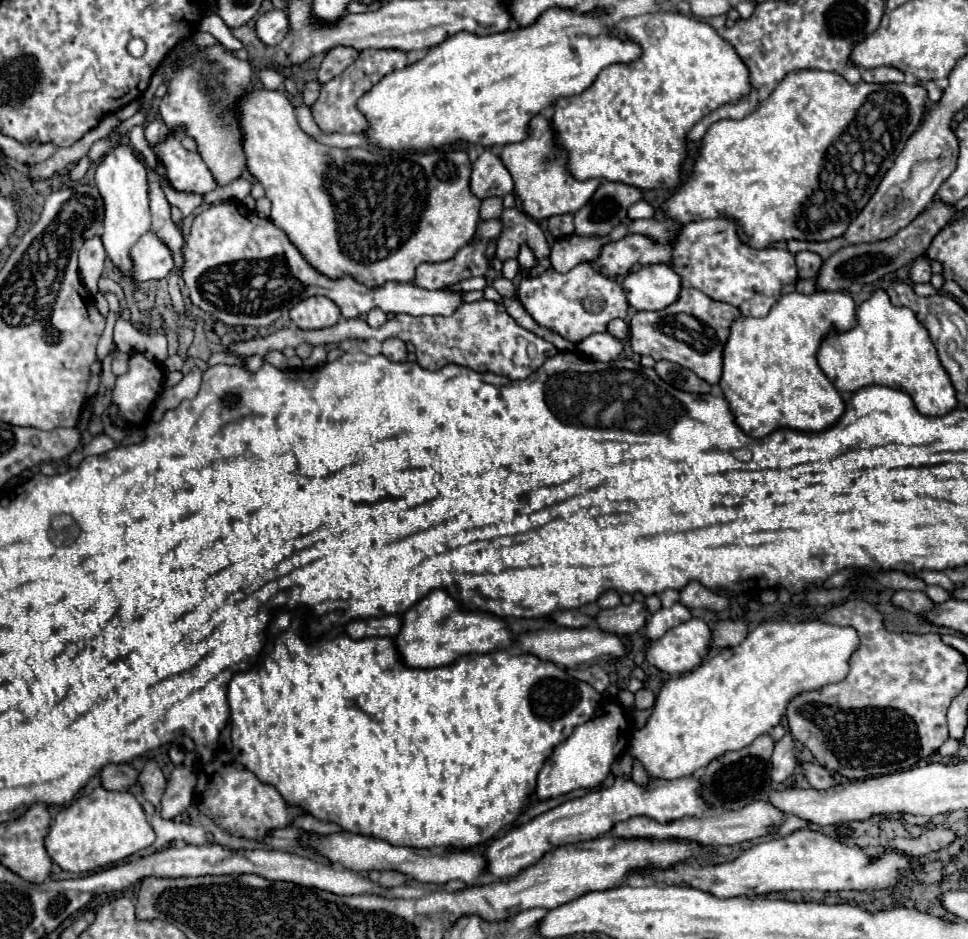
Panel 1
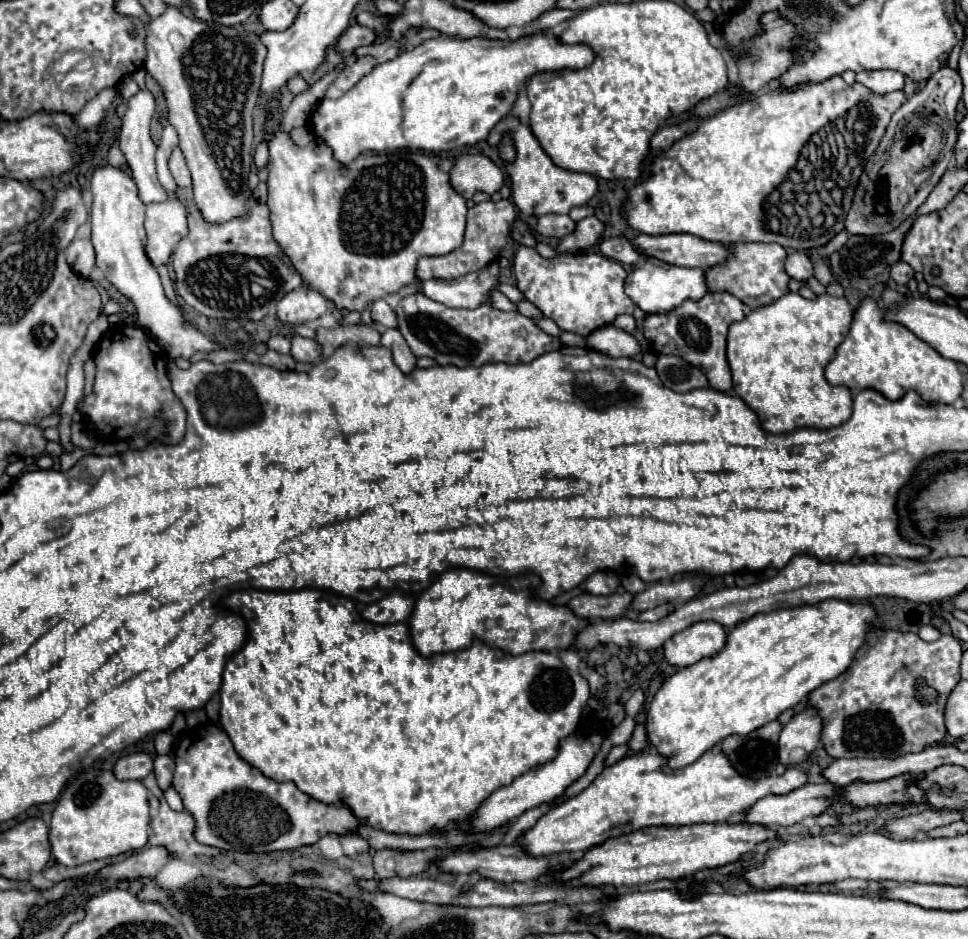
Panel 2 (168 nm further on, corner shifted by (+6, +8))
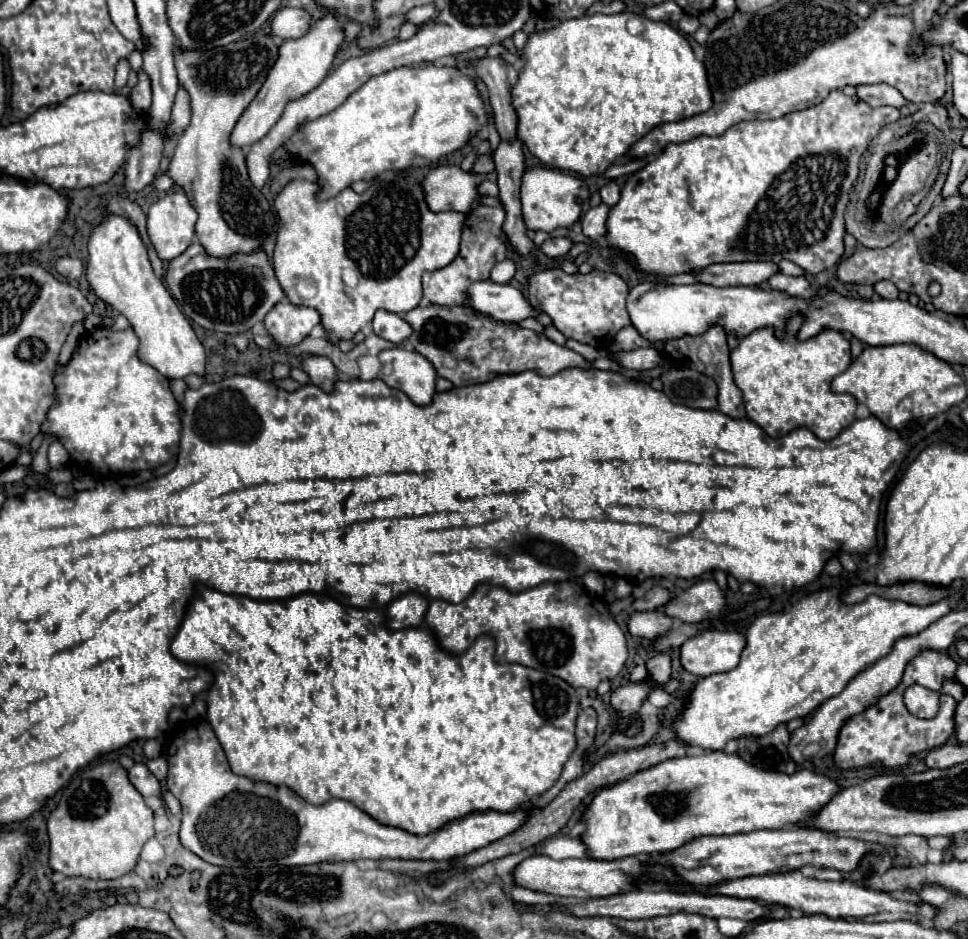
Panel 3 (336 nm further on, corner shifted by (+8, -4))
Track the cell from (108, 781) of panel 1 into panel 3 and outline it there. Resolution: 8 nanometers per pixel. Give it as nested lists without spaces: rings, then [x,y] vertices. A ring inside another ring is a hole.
[[[135,764],[129,770],[129,782],[143,794],[143,796],[161,796],[159,780],[147,770],[145,764]]]

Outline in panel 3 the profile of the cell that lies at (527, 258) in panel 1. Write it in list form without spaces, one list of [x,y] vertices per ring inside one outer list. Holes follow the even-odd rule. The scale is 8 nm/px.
[[[541,270],[527,276],[529,304],[547,316],[551,316],[553,326],[565,336],[581,344],[605,350],[613,344],[613,336],[631,324],[625,310],[625,300],[629,288],[625,280],[613,272],[591,270],[589,274],[565,274],[563,270]]]

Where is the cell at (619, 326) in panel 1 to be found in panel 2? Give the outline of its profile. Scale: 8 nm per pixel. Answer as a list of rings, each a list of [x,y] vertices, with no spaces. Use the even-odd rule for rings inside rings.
[[[623,314],[623,316],[617,316],[617,318],[615,318],[613,326],[615,326],[615,328],[619,328],[619,330],[625,330],[625,332],[629,332],[629,334],[633,334],[633,332],[635,332],[635,328],[637,328],[637,322],[635,322],[635,318],[633,318],[633,316]]]

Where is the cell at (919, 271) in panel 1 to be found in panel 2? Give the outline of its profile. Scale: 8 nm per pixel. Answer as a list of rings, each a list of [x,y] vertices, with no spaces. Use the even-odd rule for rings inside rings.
[[[895,262],[895,264],[891,266],[891,278],[893,278],[897,284],[907,284],[913,276],[915,276],[915,270],[913,270],[909,264],[905,264],[905,262]]]

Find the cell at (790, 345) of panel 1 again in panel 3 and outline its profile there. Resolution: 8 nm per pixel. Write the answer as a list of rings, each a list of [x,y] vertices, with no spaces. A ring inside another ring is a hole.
[[[793,314],[785,322],[783,336],[777,338],[775,328],[757,328],[741,342],[737,348],[731,350],[731,368],[733,368],[733,380],[737,388],[743,392],[743,404],[747,410],[747,418],[759,424],[771,438],[781,438],[789,434],[795,428],[807,428],[811,430],[819,440],[831,440],[835,438],[841,430],[851,426],[855,422],[855,406],[857,400],[849,394],[833,394],[831,392],[831,380],[841,374],[849,362],[851,362],[851,350],[849,350],[849,340],[843,338],[841,332],[833,328],[821,330],[817,336],[809,340],[799,340],[797,334],[801,326],[805,324],[805,318],[801,314]]]

